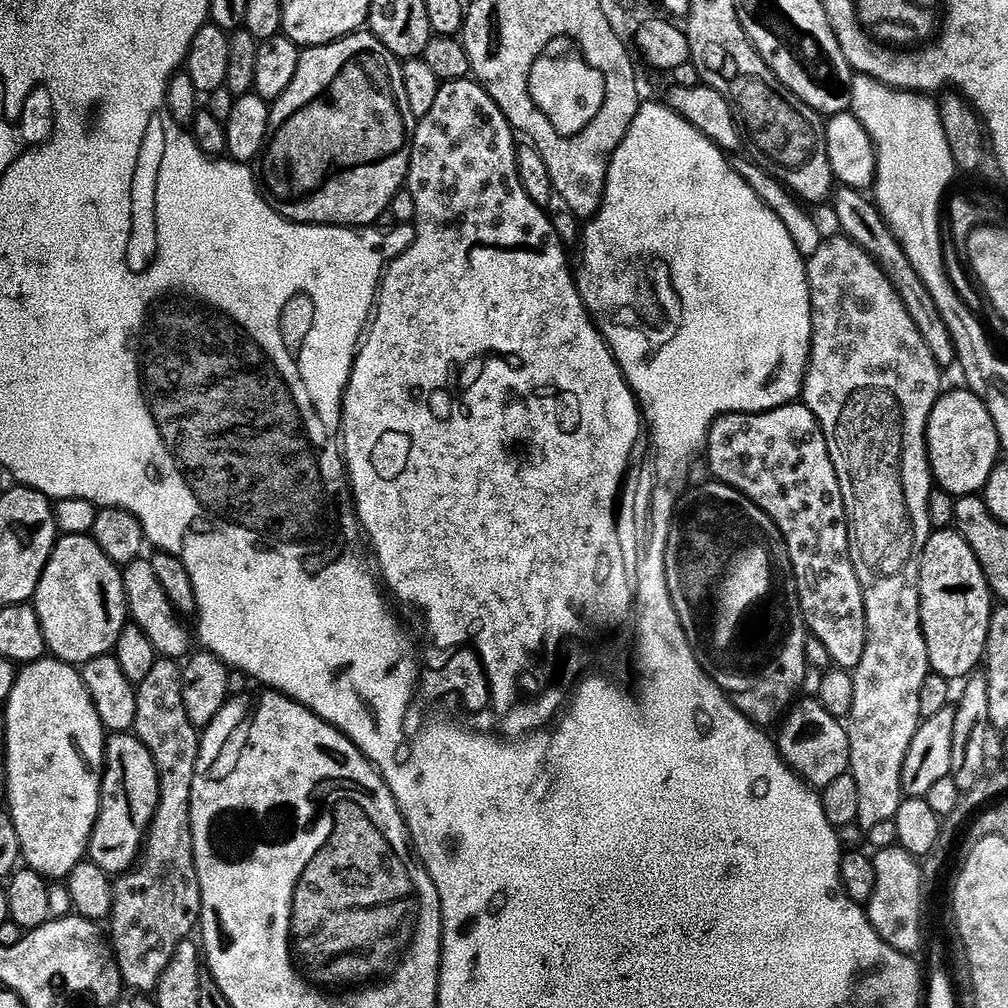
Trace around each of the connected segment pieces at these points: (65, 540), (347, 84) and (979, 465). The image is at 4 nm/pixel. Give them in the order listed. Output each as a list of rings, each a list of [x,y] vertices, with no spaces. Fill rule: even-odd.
[[[61,535],[57,539],[56,549],[36,587],[34,607],[48,652],[73,666],[109,655],[130,620],[121,565],[106,558],[102,546],[91,535]]]
[[[386,46],[380,48],[360,48],[360,52],[354,52],[344,64],[336,70],[332,80],[318,90],[308,102],[304,102],[300,108],[296,108],[290,116],[280,122],[280,126],[274,128],[274,132],[268,132],[262,155],[259,157],[260,172],[258,168],[258,184],[262,189],[272,209],[279,216],[285,216],[287,220],[293,220],[295,224],[333,224],[335,227],[366,228],[377,223],[379,216],[392,204],[392,199],[405,187],[408,179],[408,163],[412,153],[412,134],[414,128],[414,116],[412,120],[412,104],[408,101],[408,88],[404,85],[404,72],[401,61]]]
[[[945,391],[936,401],[934,410],[928,419],[928,461],[932,464],[932,475],[935,483],[939,487],[941,484],[952,495],[952,498],[983,493],[990,474],[1001,459],[1000,443],[1002,443],[1002,437],[996,426],[994,414],[989,411],[987,403],[981,400],[975,391],[967,391]]]

